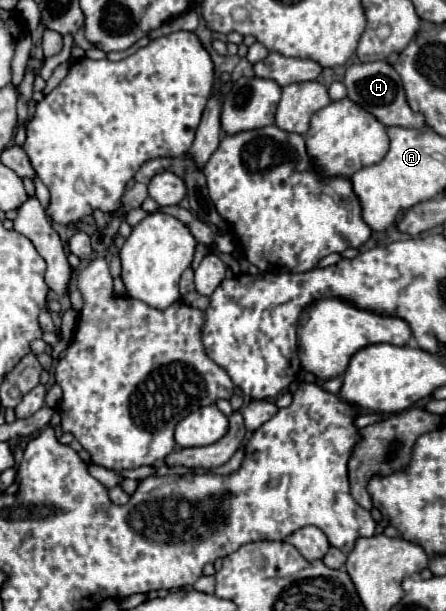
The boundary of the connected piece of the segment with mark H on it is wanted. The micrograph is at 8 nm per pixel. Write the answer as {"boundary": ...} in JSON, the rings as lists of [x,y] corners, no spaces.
{"boundary":[[[384,60],[370,62],[370,64],[352,64],[344,74],[344,86],[348,90],[348,100],[352,100],[358,106],[362,106],[364,110],[368,110],[386,128],[390,128],[390,126],[422,128],[424,126],[424,116],[412,112],[410,106],[406,104],[402,80],[400,80],[398,72],[392,68],[392,64],[388,64]]]}

